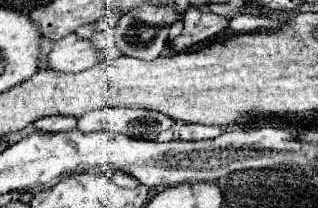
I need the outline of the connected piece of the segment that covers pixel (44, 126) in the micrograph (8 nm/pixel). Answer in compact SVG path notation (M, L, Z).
M49 116L49 118L39 118L33 122L37 132L67 132L75 130L77 118L73 116Z

